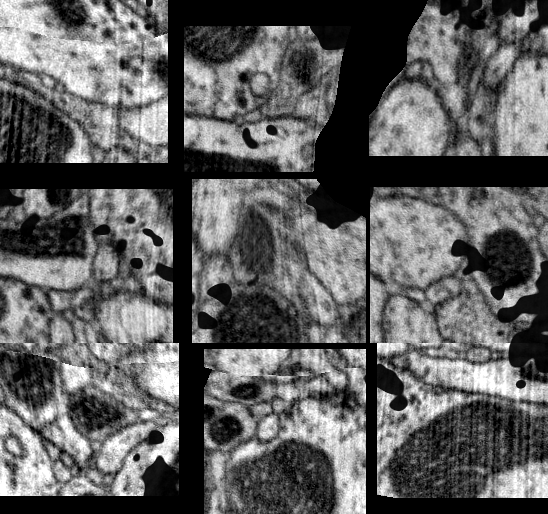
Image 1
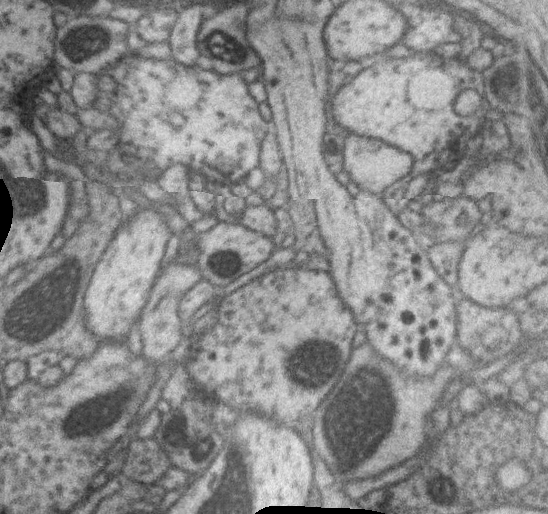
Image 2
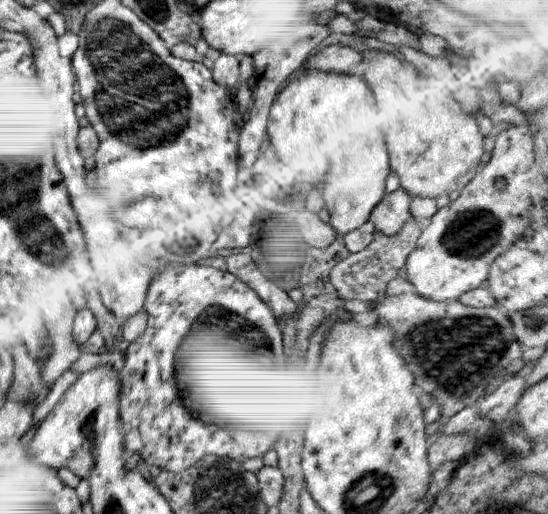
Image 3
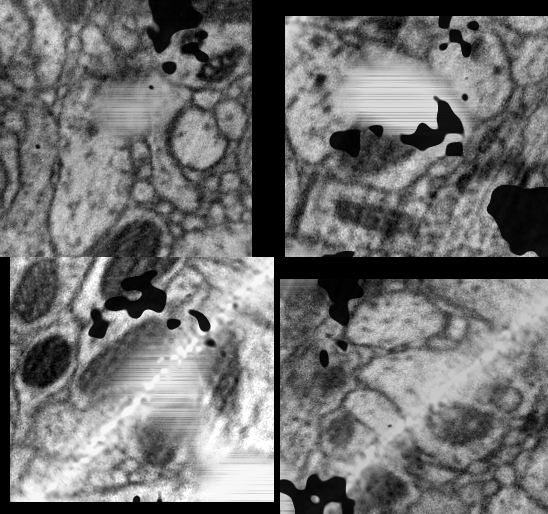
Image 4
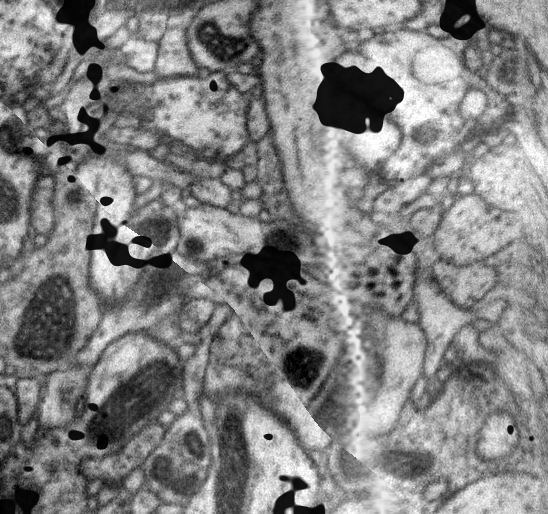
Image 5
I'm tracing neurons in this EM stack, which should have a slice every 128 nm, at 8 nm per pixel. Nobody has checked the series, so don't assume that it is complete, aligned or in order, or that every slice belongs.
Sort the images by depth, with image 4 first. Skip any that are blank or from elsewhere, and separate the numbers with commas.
4, 5, 2, 1, 3

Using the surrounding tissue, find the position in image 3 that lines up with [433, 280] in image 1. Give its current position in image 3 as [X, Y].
[421, 184]

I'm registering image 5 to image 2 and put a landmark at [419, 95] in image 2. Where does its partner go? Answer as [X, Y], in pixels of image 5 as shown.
[418, 71]

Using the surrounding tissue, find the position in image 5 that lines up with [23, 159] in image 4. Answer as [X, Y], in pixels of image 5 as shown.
[57, 170]

